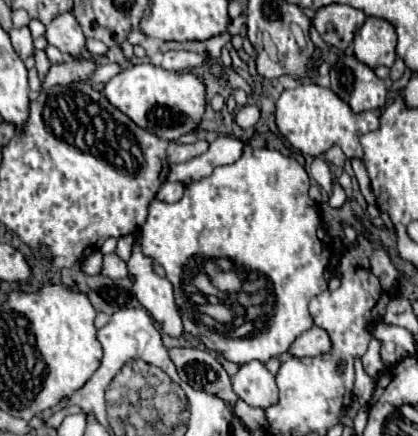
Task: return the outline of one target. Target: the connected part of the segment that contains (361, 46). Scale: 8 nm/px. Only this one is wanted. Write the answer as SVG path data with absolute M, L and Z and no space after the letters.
M368 18L354 36L354 56L370 68L392 66L396 60L394 26L382 18Z

